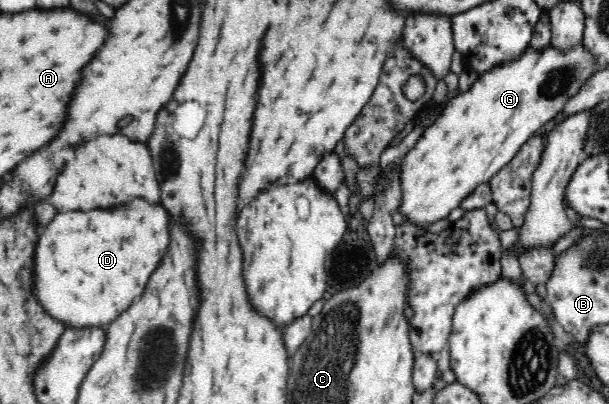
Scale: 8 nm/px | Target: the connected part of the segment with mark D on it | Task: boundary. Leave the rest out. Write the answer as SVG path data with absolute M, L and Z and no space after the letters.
M137 199L123 207L93 209L87 213L59 213L39 233L33 266L33 291L43 309L66 328L105 328L145 291L149 275L159 267L169 243L169 213Z

